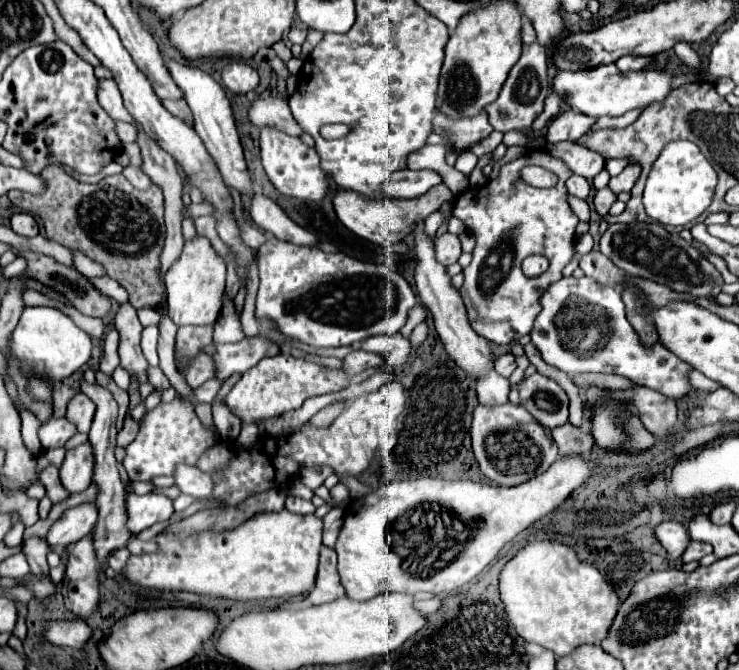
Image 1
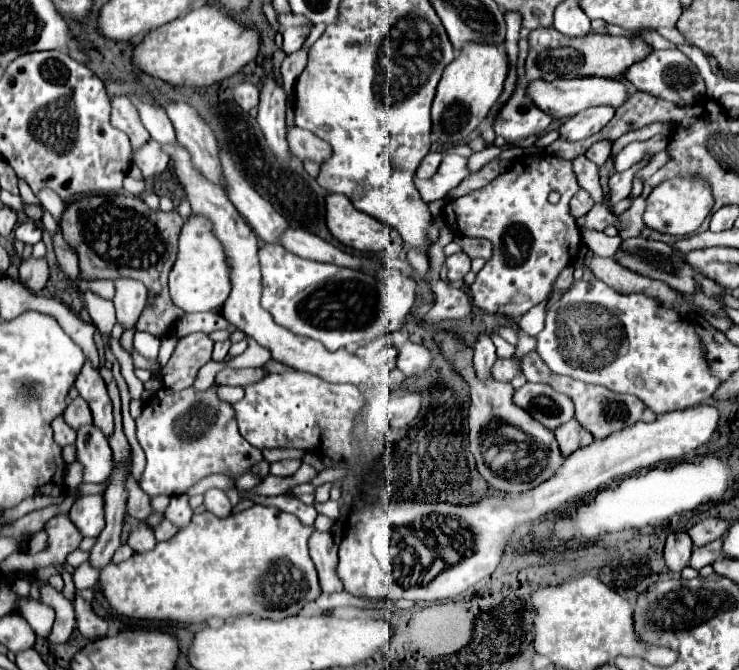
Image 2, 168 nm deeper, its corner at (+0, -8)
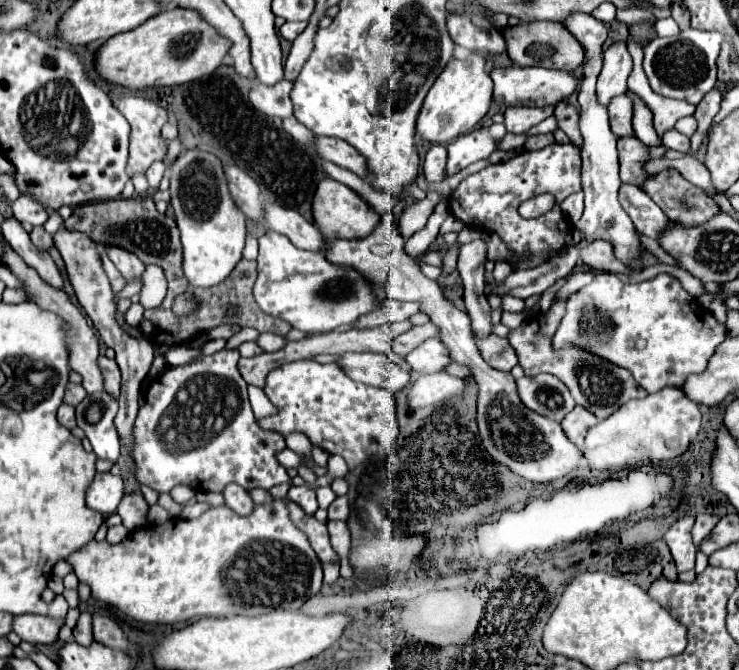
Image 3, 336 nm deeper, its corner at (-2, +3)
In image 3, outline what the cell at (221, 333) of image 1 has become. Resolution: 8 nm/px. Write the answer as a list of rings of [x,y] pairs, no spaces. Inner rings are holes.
[[[224,348],[198,362],[168,368],[150,382],[146,390],[146,404],[138,410],[138,418],[134,422],[134,476],[140,484],[146,484],[156,492],[170,492],[178,484],[204,492],[222,492],[222,488],[230,482],[240,484],[246,490],[268,490],[276,484],[292,484],[284,466],[276,462],[280,448],[272,450],[272,446],[284,446],[284,438],[276,432],[262,432],[262,428],[258,428],[246,394],[248,384],[236,368],[238,358],[240,354],[236,350]]]

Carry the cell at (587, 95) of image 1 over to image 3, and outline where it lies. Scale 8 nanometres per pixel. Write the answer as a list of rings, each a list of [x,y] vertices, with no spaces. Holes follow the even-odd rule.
[[[512,66],[506,70],[492,70],[492,80],[494,80],[494,96],[502,96],[506,104],[512,106],[556,106],[558,102],[570,98],[582,82],[582,78],[572,72],[548,70],[548,68],[520,68],[520,66]]]

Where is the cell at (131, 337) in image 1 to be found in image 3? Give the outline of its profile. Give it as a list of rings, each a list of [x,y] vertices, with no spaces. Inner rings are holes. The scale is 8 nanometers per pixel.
[[[106,248],[108,252],[108,258],[114,262],[114,266],[120,270],[120,274],[124,276],[126,282],[134,282],[134,280],[140,280],[146,266],[132,254],[132,252],[126,252],[126,250],[120,250],[120,248]]]

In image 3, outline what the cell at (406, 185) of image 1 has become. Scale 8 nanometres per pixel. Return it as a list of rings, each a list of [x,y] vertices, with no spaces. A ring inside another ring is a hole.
[[[492,124],[490,128],[476,128],[448,144],[446,174],[452,176],[470,164],[489,158],[504,134],[504,124]]]

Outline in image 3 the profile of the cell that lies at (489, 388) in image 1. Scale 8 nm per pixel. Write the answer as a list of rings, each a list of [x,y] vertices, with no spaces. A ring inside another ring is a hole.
[[[472,240],[460,246],[458,272],[464,282],[466,312],[472,318],[472,330],[478,338],[488,338],[492,334],[490,324],[492,308],[484,294],[484,262],[486,262],[486,244],[482,240]]]

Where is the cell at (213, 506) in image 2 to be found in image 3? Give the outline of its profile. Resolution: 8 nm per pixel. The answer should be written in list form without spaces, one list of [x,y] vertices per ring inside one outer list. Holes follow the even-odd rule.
[[[228,484],[222,494],[224,494],[226,506],[232,508],[232,510],[234,510],[236,514],[240,514],[240,516],[250,514],[250,510],[254,508],[254,502],[252,502],[252,498],[248,496],[248,492],[246,492],[242,486],[238,486],[238,484]]]

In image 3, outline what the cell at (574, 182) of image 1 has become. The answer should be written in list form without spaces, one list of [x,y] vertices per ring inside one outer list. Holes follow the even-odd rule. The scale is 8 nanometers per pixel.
[[[576,192],[576,194],[572,194],[570,198],[566,198],[566,200],[560,204],[560,208],[562,208],[562,212],[568,216],[568,220],[570,220],[572,224],[576,224],[576,222],[580,220],[580,216],[582,216],[582,204],[584,204],[584,196],[582,196],[582,192]]]

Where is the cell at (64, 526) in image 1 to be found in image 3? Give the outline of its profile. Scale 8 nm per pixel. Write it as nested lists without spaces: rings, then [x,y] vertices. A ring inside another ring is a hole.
[[[108,472],[96,474],[86,492],[86,506],[94,508],[96,512],[102,512],[104,516],[114,514],[124,496],[122,488],[124,484],[120,476],[112,476]]]

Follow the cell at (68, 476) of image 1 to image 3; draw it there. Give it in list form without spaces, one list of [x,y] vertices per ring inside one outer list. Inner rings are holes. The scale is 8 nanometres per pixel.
[[[98,392],[98,396],[86,396],[82,404],[76,406],[76,422],[78,428],[84,430],[90,440],[94,454],[100,460],[118,462],[120,444],[118,434],[114,432],[114,416],[118,410],[118,402],[112,400],[106,392]]]

